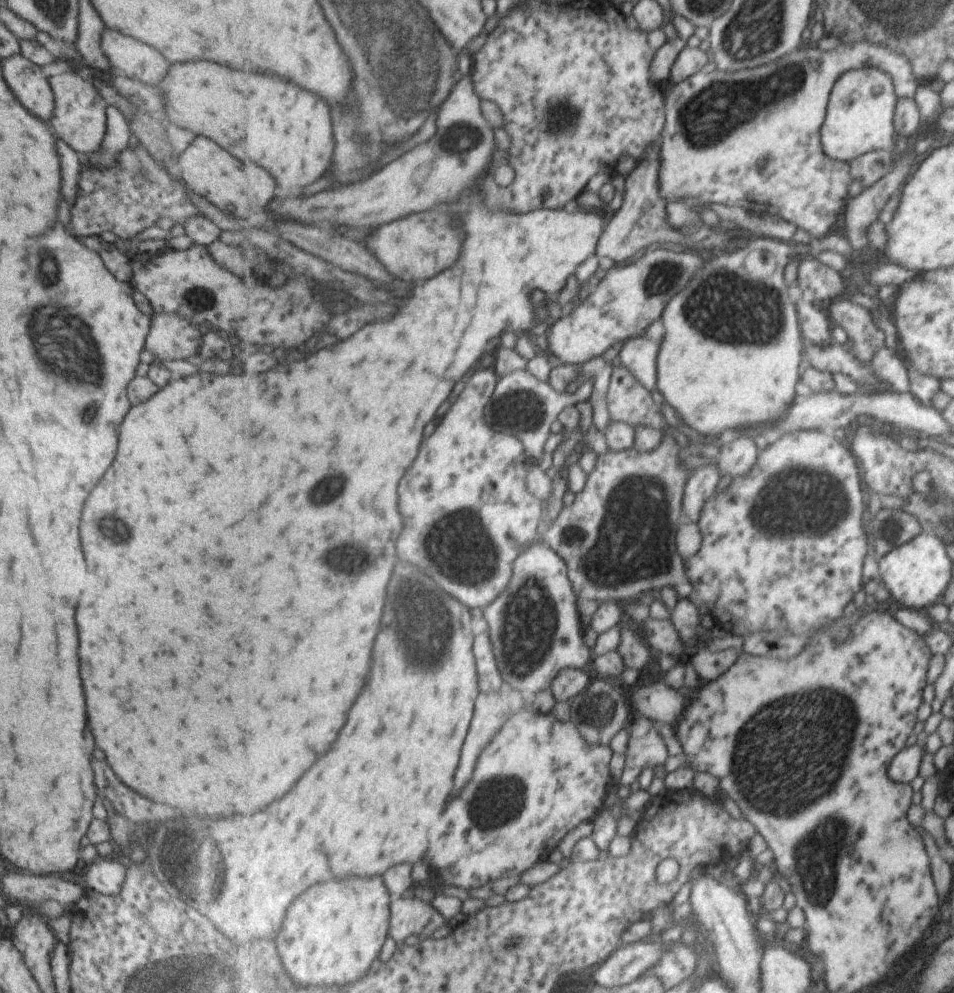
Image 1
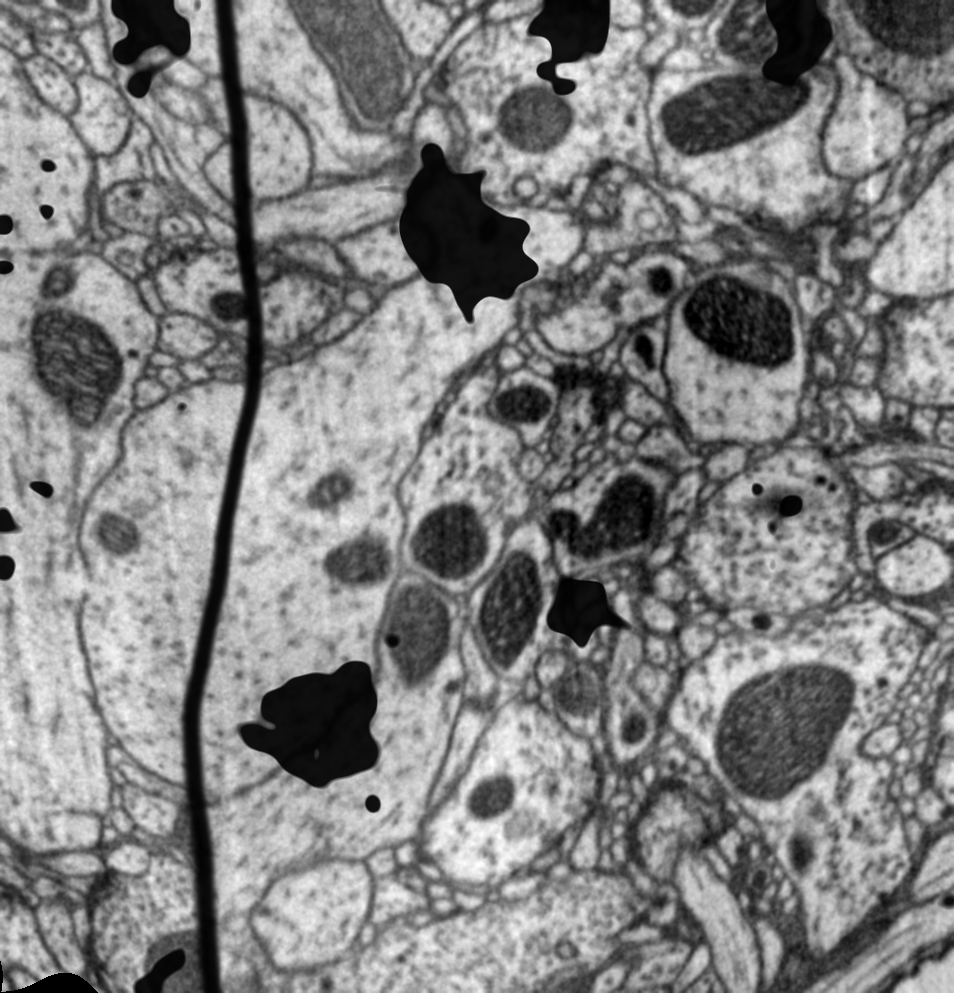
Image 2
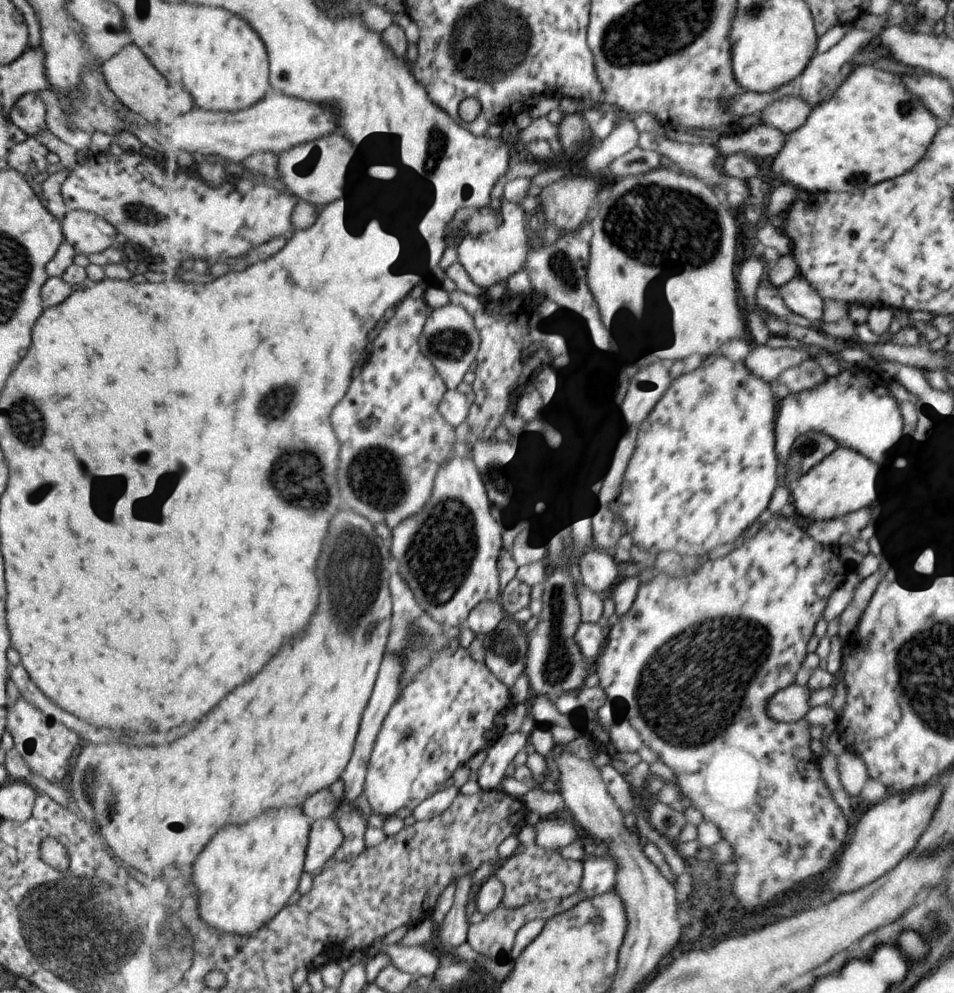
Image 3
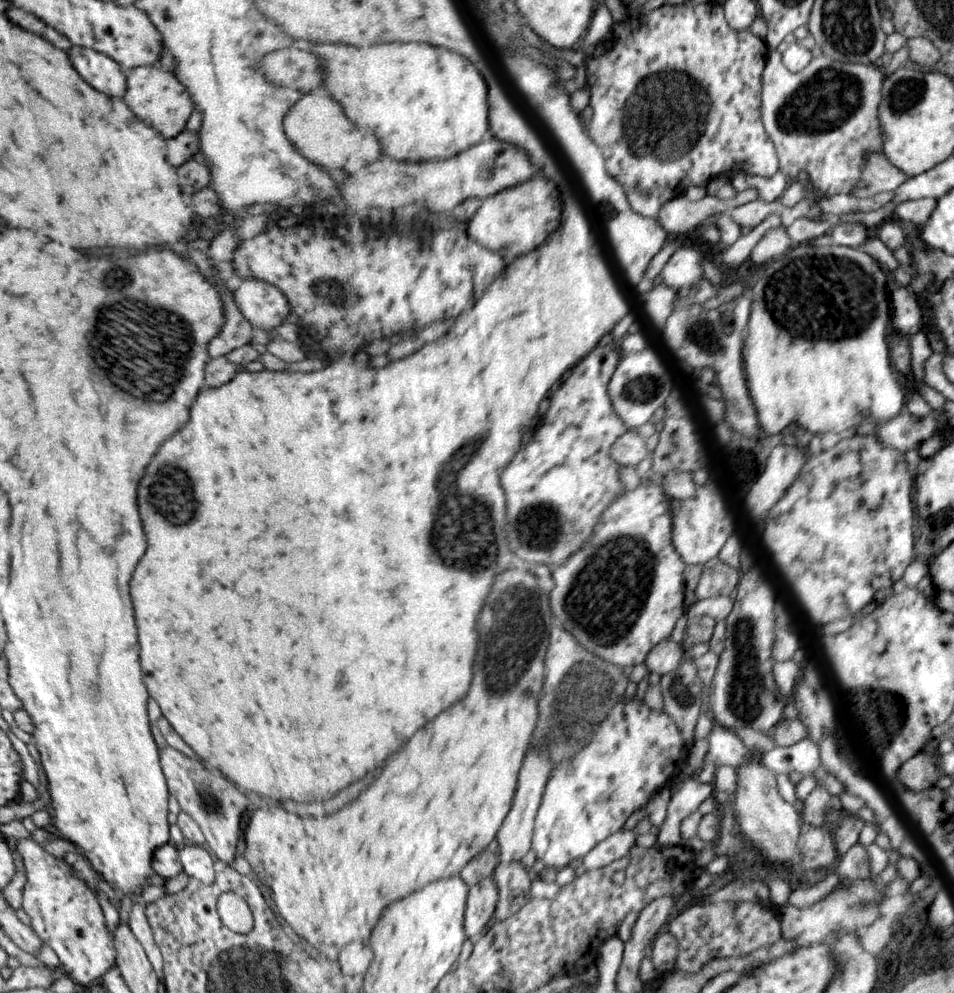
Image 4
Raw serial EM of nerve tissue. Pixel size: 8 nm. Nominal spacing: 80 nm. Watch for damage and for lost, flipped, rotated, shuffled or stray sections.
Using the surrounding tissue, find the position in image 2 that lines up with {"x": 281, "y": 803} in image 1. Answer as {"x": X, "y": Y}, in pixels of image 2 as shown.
{"x": 258, "y": 786}

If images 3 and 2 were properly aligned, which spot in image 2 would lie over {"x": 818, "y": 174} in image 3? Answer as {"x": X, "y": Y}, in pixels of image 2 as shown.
{"x": 897, "y": 281}

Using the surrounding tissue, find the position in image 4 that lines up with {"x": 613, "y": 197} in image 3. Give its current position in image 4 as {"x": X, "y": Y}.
{"x": 772, "y": 269}

